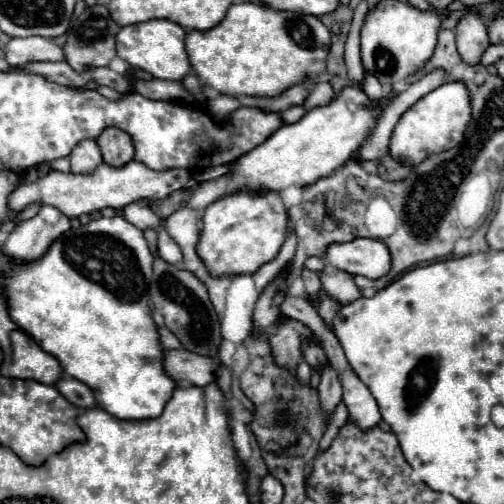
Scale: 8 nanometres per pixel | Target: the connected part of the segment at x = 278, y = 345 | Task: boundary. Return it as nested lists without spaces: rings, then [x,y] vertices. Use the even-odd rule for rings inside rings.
[[[284,318],[284,320],[276,322],[276,330],[270,332],[266,338],[268,338],[270,350],[272,350],[274,364],[280,368],[286,368],[290,372],[296,372],[298,362],[302,360],[300,342],[304,342],[304,338],[314,340],[312,330],[308,330],[308,326],[292,320],[292,318]]]

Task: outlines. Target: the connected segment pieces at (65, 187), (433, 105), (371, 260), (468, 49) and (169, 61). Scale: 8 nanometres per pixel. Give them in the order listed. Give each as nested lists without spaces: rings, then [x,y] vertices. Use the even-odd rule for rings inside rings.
[[[132,160],[124,164],[122,168],[110,168],[108,164],[102,164],[94,174],[80,176],[80,174],[62,174],[62,172],[50,172],[48,176],[40,178],[36,184],[24,182],[20,188],[14,190],[10,196],[10,208],[20,212],[32,202],[42,202],[58,208],[68,218],[80,218],[82,214],[92,214],[94,210],[102,210],[106,206],[110,208],[124,208],[132,202],[138,202],[142,198],[148,200],[164,200],[174,190],[180,190],[190,180],[188,170],[166,170],[166,172],[154,172],[146,168],[144,164]]]
[[[446,82],[440,88],[426,94],[424,98],[420,98],[412,108],[408,108],[400,116],[388,144],[388,154],[406,166],[418,166],[430,154],[438,154],[460,144],[468,122],[470,122],[470,98],[466,86]]]
[[[354,238],[346,244],[330,244],[322,256],[332,266],[350,272],[360,274],[366,278],[382,278],[390,272],[390,252],[380,240],[372,238]]]
[[[468,12],[456,28],[456,44],[462,60],[470,66],[480,64],[480,58],[484,50],[490,46],[488,42],[488,30],[482,24],[480,16],[474,12]]]
[[[148,20],[142,24],[124,26],[116,36],[116,52],[130,66],[140,68],[152,74],[154,78],[180,82],[192,70],[186,48],[184,48],[184,38],[186,38],[186,32],[182,26],[170,20]]]

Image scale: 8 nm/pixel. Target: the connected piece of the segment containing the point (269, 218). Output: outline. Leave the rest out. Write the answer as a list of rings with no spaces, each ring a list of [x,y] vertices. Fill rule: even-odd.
[[[236,192],[228,194],[204,210],[200,242],[196,246],[208,274],[220,276],[240,276],[254,274],[258,268],[276,258],[280,246],[286,240],[288,214],[276,192]]]

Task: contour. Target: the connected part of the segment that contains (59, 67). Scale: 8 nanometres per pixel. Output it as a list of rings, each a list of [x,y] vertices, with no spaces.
[[[64,60],[62,62],[32,62],[32,64],[20,66],[20,68],[26,72],[32,72],[32,74],[42,74],[48,80],[52,80],[56,84],[64,84],[64,86],[84,88],[86,82],[90,80],[86,74],[74,72]]]

